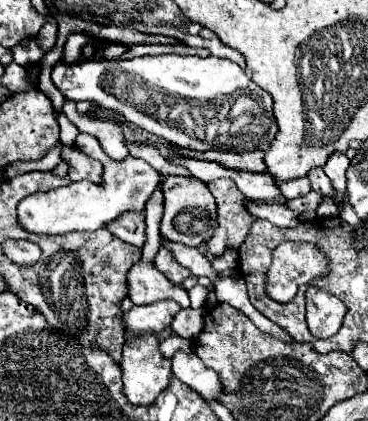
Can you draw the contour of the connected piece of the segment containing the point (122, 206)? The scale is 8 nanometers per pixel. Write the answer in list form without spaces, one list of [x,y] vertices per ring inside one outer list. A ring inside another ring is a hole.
[[[127,157],[123,161],[107,159],[103,161],[103,181],[79,181],[67,187],[59,187],[45,193],[33,193],[19,203],[19,223],[23,229],[39,235],[63,235],[71,231],[97,231],[107,223],[115,221],[125,211],[143,211],[149,195],[161,181],[159,171],[155,171],[147,161]]]

